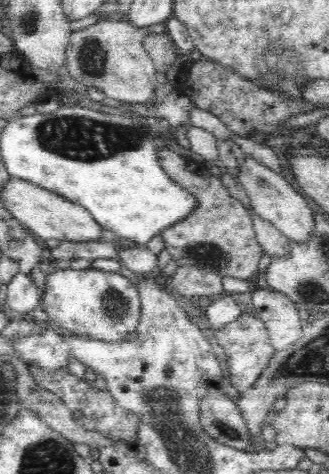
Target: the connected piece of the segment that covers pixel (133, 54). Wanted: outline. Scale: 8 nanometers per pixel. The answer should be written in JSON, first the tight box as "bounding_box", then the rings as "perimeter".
{"bounding_box":[66,19,168,104],"perimeter":[[[100,19],[87,29],[73,31],[66,50],[68,75],[81,85],[89,85],[89,89],[99,89],[99,97],[145,104],[153,98],[158,82],[157,71],[142,41],[146,35],[155,33],[168,33],[167,23],[135,27],[128,21]]]}

